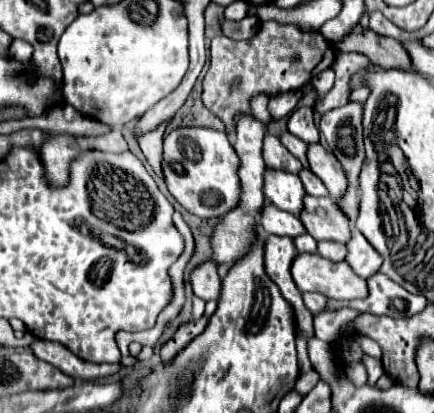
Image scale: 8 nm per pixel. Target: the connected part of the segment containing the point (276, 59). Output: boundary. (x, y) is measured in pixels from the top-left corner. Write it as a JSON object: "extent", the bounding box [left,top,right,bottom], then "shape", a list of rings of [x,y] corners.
{"extent":[203,22,335,134],"shape":[[[263,22],[257,36],[245,42],[233,42],[227,36],[217,36],[211,42],[211,66],[203,78],[203,104],[217,114],[225,124],[225,134],[235,134],[235,116],[243,112],[253,116],[249,102],[257,94],[277,96],[303,88],[319,72],[335,60],[335,48],[319,32],[301,32],[291,24]]]}

